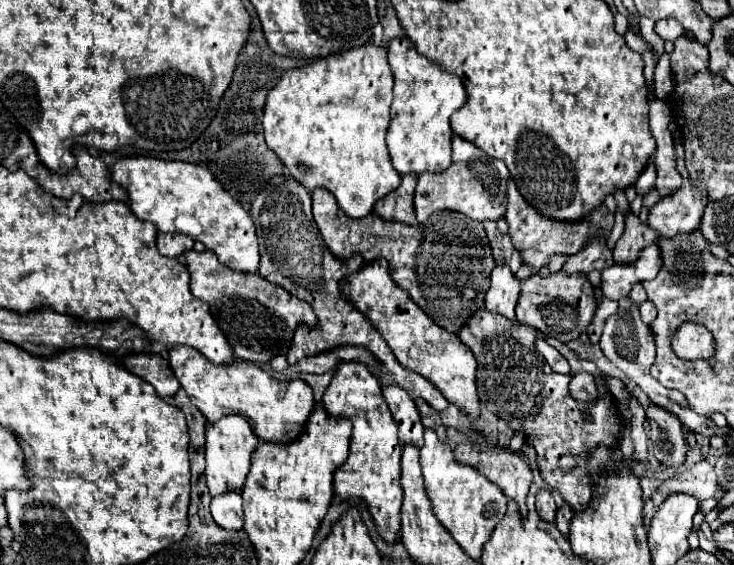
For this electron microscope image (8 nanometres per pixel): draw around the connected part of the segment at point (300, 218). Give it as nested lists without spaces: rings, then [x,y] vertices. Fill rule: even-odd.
[[[288,176],[272,180],[264,190],[258,194],[258,198],[252,204],[252,218],[256,222],[256,232],[260,240],[260,276],[266,278],[272,284],[282,286],[290,294],[302,298],[304,302],[310,302],[314,314],[318,316],[318,328],[310,330],[306,334],[298,334],[298,342],[292,340],[290,354],[286,356],[290,360],[290,366],[296,364],[300,358],[316,356],[322,352],[336,350],[340,346],[364,346],[370,350],[376,360],[382,364],[380,370],[374,372],[374,376],[380,380],[380,384],[392,384],[404,388],[412,400],[422,398],[428,406],[432,406],[436,412],[442,412],[448,406],[448,400],[434,390],[434,384],[426,382],[426,378],[420,378],[412,370],[406,370],[398,364],[392,350],[386,346],[386,342],[380,338],[380,334],[374,330],[370,320],[356,312],[350,304],[340,300],[340,280],[348,278],[350,274],[356,274],[364,260],[360,254],[346,260],[346,264],[332,256],[332,252],[326,248],[318,226],[312,218],[312,198],[306,188],[302,188],[298,182],[294,182]]]

